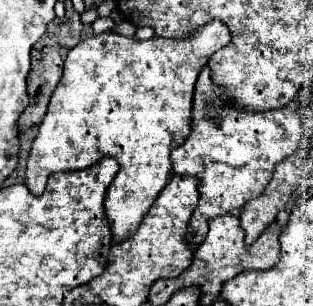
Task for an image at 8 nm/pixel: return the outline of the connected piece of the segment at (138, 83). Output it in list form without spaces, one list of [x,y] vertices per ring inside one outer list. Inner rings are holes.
[[[212,21],[210,25],[200,27],[194,35],[182,41],[158,37],[150,41],[138,41],[134,37],[116,35],[114,31],[80,41],[74,49],[70,49],[64,63],[64,75],[50,97],[42,123],[38,125],[38,135],[32,143],[26,169],[28,191],[32,195],[42,195],[52,173],[86,169],[102,157],[116,159],[120,169],[106,195],[106,213],[114,241],[126,241],[132,233],[136,233],[140,221],[168,183],[172,169],[170,151],[174,145],[182,145],[190,135],[192,95],[198,73],[208,63],[208,59],[228,43],[230,31],[220,21]]]

